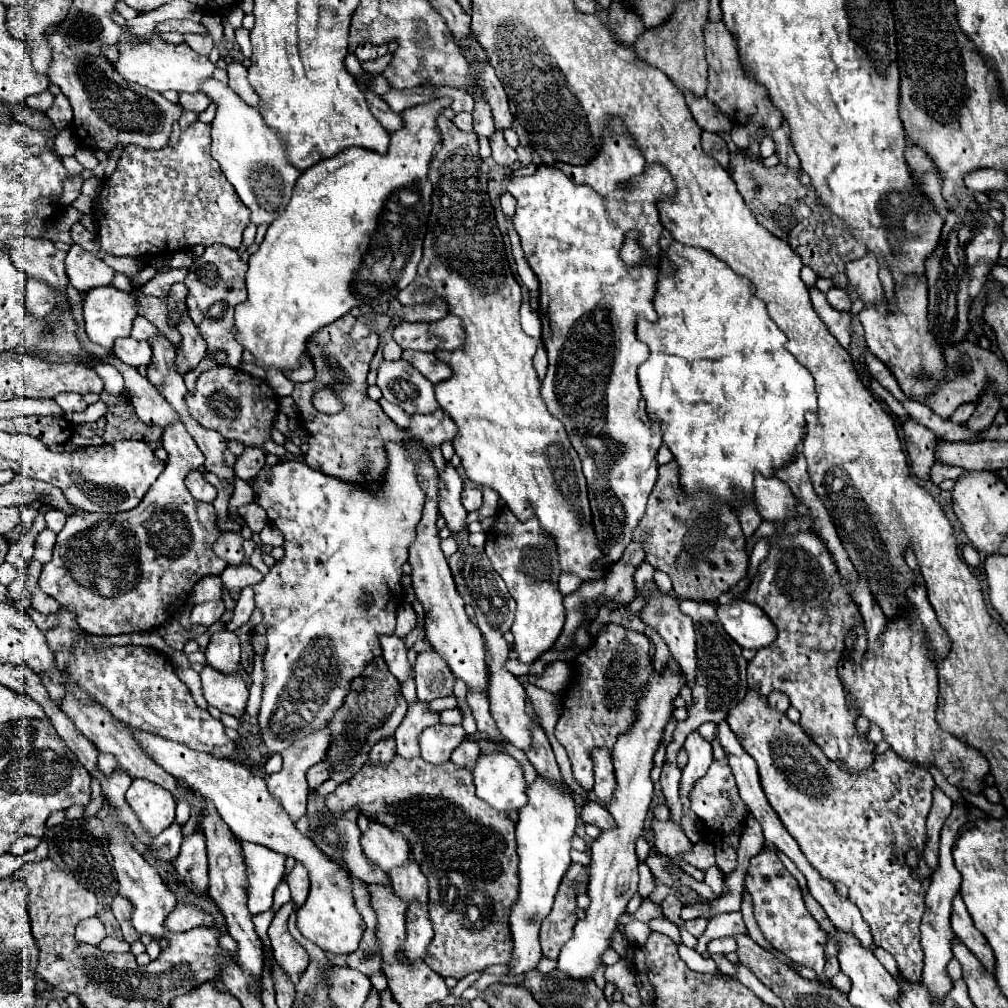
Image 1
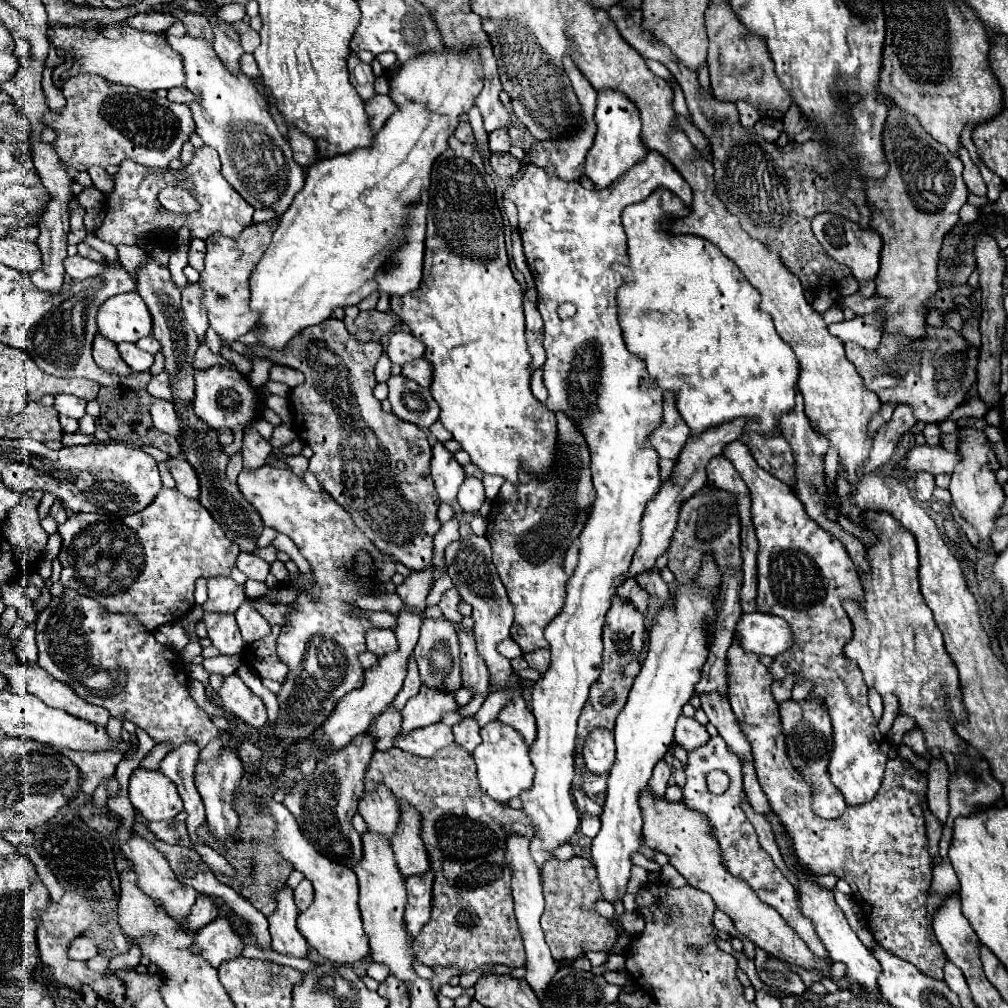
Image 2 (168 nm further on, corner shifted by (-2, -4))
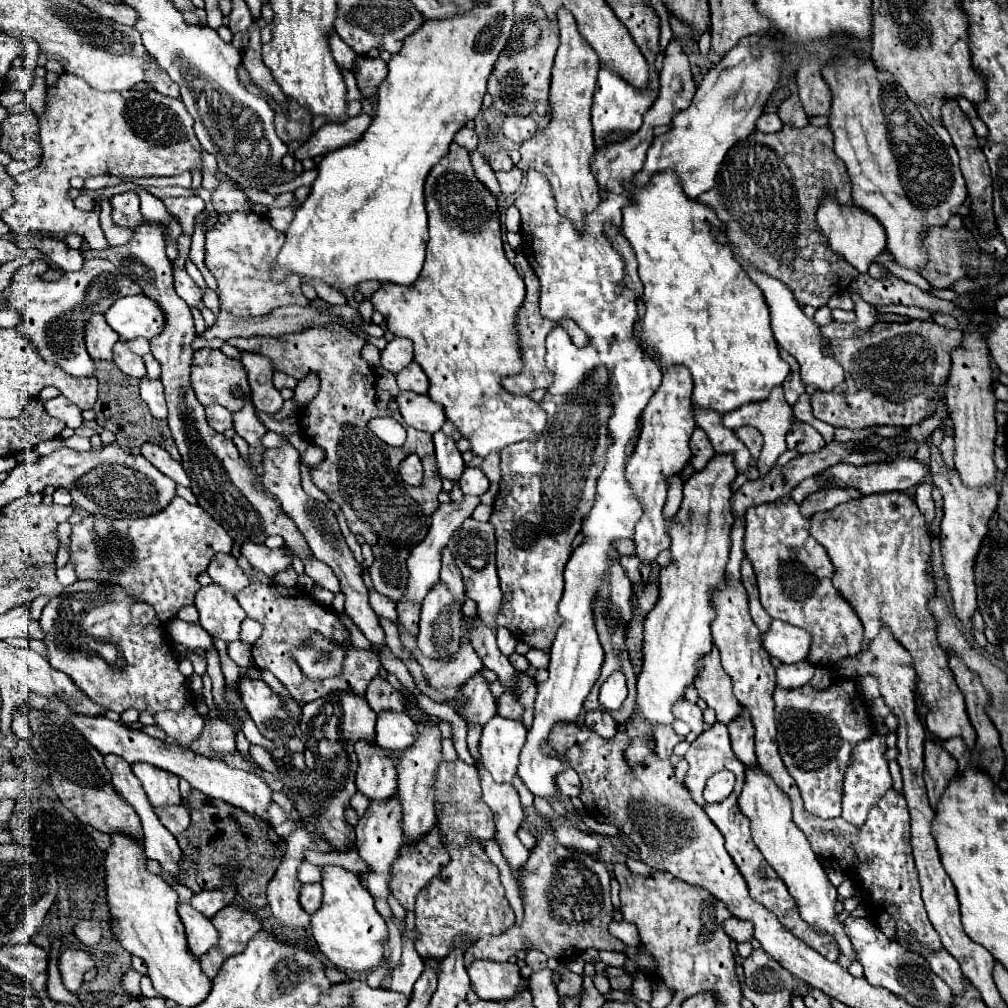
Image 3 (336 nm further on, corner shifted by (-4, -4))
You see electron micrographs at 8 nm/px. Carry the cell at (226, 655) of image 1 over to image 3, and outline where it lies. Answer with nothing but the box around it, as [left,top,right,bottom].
[195,583,245,643]

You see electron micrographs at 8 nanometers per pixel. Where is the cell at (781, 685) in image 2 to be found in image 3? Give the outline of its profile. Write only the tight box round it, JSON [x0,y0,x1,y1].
[777,661,815,689]

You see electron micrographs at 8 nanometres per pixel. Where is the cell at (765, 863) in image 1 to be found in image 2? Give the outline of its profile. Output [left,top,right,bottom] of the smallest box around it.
[683,737,829,959]

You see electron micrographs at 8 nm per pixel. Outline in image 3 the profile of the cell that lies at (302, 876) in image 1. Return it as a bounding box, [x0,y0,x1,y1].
[301,883,323,913]

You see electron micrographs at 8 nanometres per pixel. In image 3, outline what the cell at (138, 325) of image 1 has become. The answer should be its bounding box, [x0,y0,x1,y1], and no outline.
[125,337,151,355]

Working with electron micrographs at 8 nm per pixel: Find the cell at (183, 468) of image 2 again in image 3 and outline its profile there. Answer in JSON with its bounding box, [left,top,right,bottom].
[141,443,189,487]

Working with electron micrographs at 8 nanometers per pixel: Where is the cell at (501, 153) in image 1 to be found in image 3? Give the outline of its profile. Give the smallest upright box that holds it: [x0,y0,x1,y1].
[497,167,521,195]

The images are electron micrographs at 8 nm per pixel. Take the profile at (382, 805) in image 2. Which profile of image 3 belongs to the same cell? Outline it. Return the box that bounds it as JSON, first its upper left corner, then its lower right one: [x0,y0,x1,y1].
[355,741,397,801]

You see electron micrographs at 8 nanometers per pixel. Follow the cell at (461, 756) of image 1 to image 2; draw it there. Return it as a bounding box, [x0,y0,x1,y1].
[453,717,481,753]

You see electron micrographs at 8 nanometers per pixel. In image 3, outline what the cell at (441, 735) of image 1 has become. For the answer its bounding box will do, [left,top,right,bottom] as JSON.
[375,713,417,751]

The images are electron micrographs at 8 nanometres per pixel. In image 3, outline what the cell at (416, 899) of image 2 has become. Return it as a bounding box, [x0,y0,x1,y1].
[389,825,449,909]

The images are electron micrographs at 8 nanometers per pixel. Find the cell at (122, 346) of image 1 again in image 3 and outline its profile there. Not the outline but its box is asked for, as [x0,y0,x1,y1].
[113,341,145,379]

